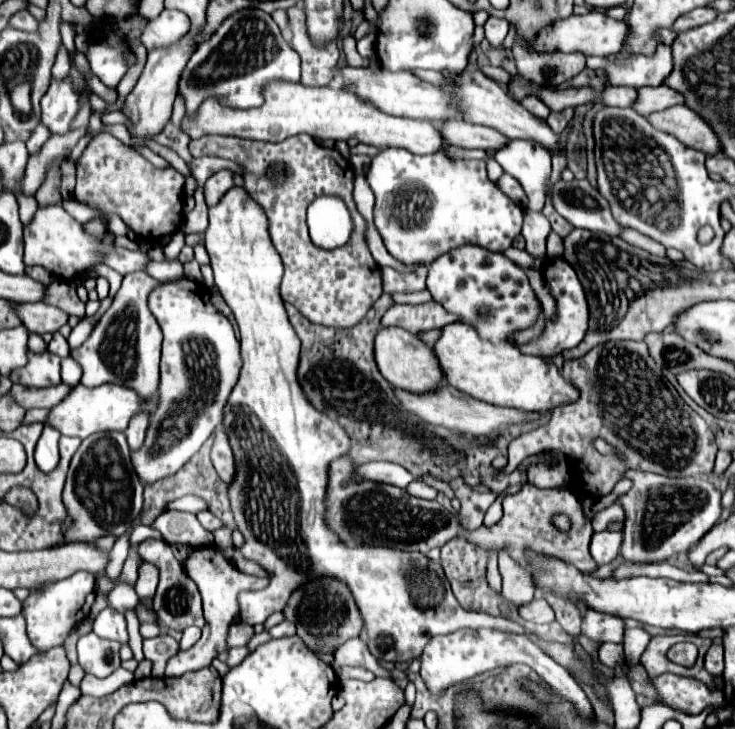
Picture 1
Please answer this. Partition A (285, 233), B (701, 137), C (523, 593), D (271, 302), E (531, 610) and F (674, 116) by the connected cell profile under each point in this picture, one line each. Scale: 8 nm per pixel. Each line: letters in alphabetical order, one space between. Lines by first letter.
A
B F
C
D
E

